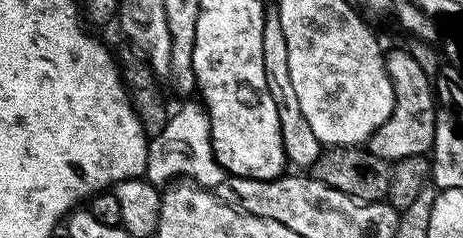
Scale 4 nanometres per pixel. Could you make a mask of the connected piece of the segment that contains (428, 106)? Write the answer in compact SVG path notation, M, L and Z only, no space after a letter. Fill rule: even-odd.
M395 49L385 57L387 74L393 83L395 106L389 119L372 135L369 148L373 155L394 163L413 155L430 154L434 143L437 118L437 98L433 92L433 81L417 63L417 59L407 49Z

